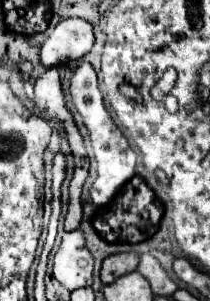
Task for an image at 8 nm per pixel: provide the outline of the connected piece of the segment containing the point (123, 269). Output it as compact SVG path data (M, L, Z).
M118 253L118 255L106 257L102 263L102 271L100 271L102 283L106 285L106 283L112 283L126 273L132 273L136 269L138 261L140 261L138 253Z

